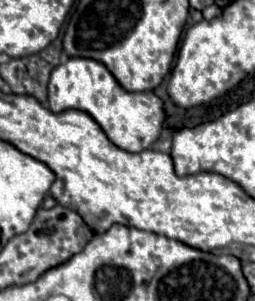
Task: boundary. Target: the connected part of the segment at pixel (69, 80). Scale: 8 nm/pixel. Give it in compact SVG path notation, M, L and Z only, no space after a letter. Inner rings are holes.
M68 57L64 63L52 69L48 81L48 105L54 113L66 109L90 113L114 145L132 153L152 147L152 143L160 137L164 123L162 101L152 91L126 91L104 63L86 57Z

